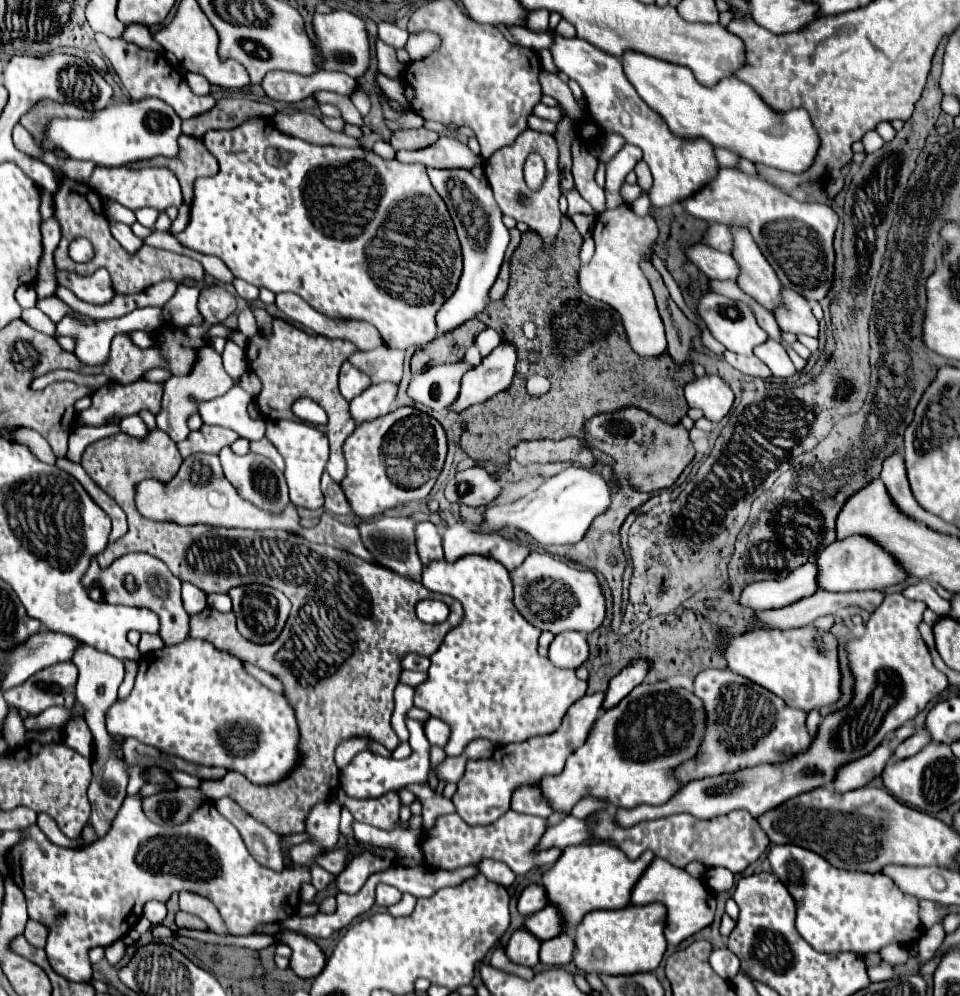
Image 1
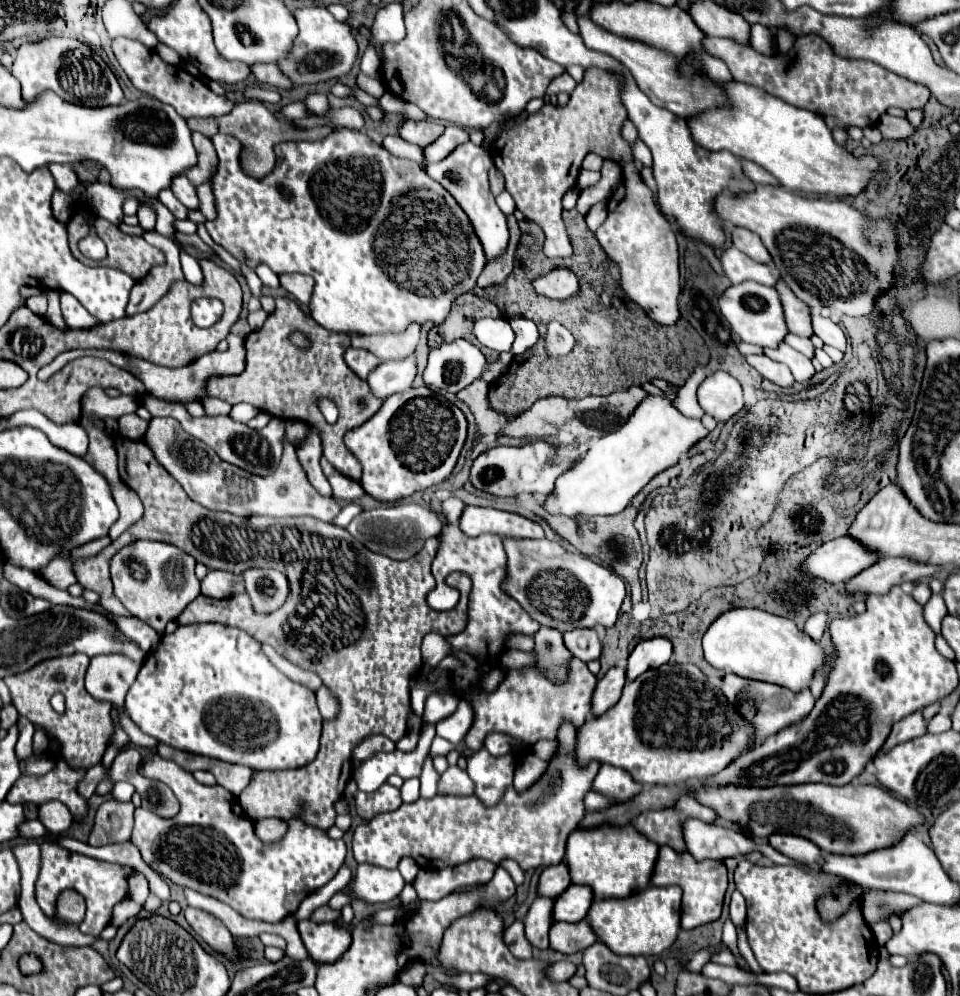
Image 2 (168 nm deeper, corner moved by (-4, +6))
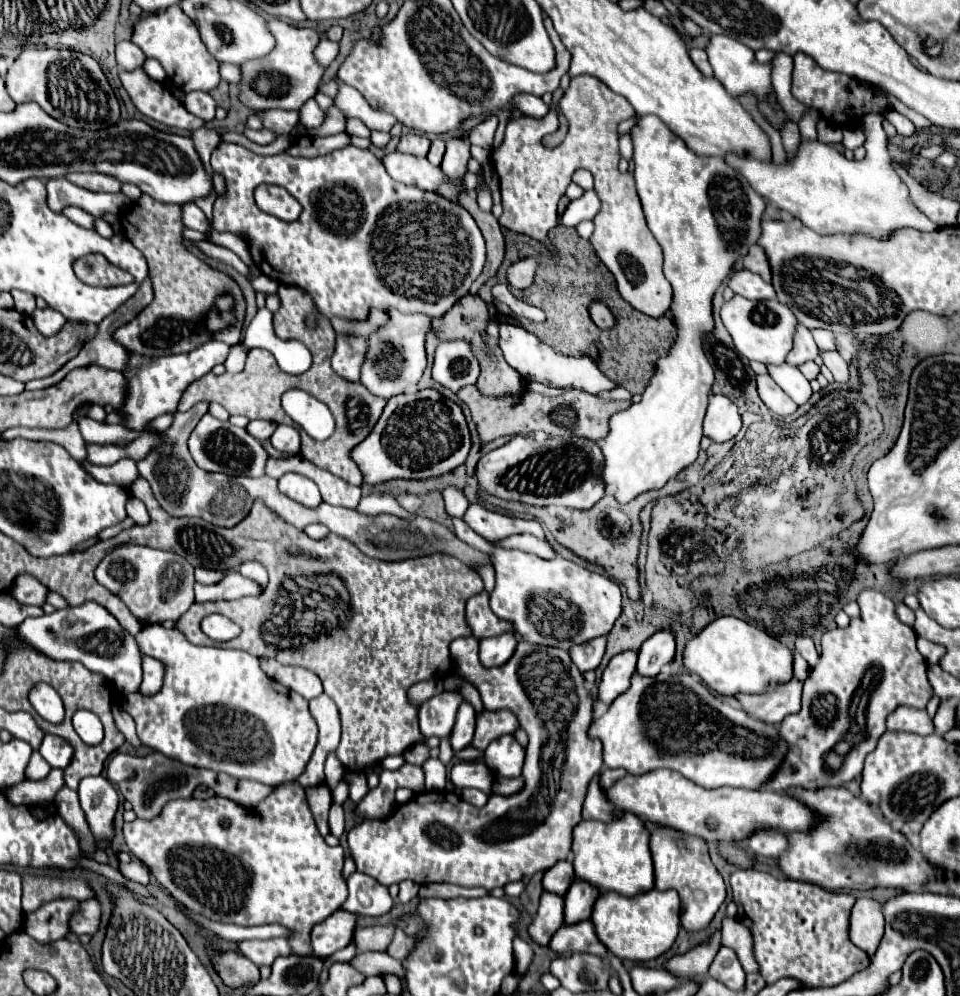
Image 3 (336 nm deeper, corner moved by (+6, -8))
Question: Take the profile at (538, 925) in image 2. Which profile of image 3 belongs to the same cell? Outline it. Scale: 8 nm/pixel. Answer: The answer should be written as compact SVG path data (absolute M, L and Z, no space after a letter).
M553 893L541 895L541 905L533 917L527 933L537 945L547 945L551 935L563 925L563 897Z

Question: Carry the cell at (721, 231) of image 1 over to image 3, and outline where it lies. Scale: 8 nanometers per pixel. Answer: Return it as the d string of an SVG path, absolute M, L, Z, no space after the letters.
M751 245L751 249L747 251L747 255L741 259L743 267L761 275L763 279L771 281L771 269L767 269L767 257L763 255L763 249L759 249L757 245Z

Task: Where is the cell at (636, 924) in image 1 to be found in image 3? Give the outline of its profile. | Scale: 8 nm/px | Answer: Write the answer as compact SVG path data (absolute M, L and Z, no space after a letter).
M657 889L635 897L599 895L593 905L591 923L595 925L599 941L609 949L611 955L619 957L621 961L651 961L663 955L673 945L679 933L679 895L677 891Z

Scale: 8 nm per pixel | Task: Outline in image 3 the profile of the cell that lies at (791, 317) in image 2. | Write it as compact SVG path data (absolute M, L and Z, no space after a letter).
M797 325L795 339L793 339L793 349L787 355L787 363L801 365L805 361L813 361L817 355L819 355L819 349L815 345L815 339L813 339L811 331L803 325Z

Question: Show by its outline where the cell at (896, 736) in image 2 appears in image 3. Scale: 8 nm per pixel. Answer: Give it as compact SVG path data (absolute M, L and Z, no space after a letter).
M897 707L893 715L887 719L889 731L907 731L915 735L931 735L933 721L927 717L927 711L919 711L913 707Z

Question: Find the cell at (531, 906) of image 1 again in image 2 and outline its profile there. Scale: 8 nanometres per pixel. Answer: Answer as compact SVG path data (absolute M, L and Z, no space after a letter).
M565 863L549 865L543 869L539 879L539 895L543 897L559 897L569 887L569 871L565 869Z

